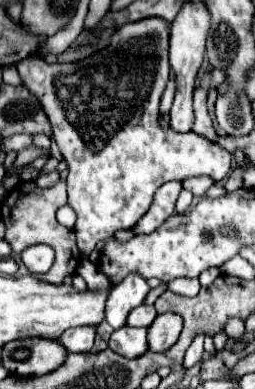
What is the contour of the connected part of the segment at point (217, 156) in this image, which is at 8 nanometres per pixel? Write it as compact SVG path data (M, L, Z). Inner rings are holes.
M148 17L136 23L124 23L114 29L110 43L92 53L88 59L74 63L46 63L42 57L32 55L22 59L16 67L22 85L40 101L46 117L50 119L54 141L60 147L70 171L68 205L76 213L76 237L82 255L90 255L98 243L110 239L120 229L132 229L148 211L154 191L166 181L184 181L190 177L208 175L220 181L228 175L234 155L214 141L208 141L192 131L176 133L160 127L158 103L168 83L168 41L170 23L160 17Z

